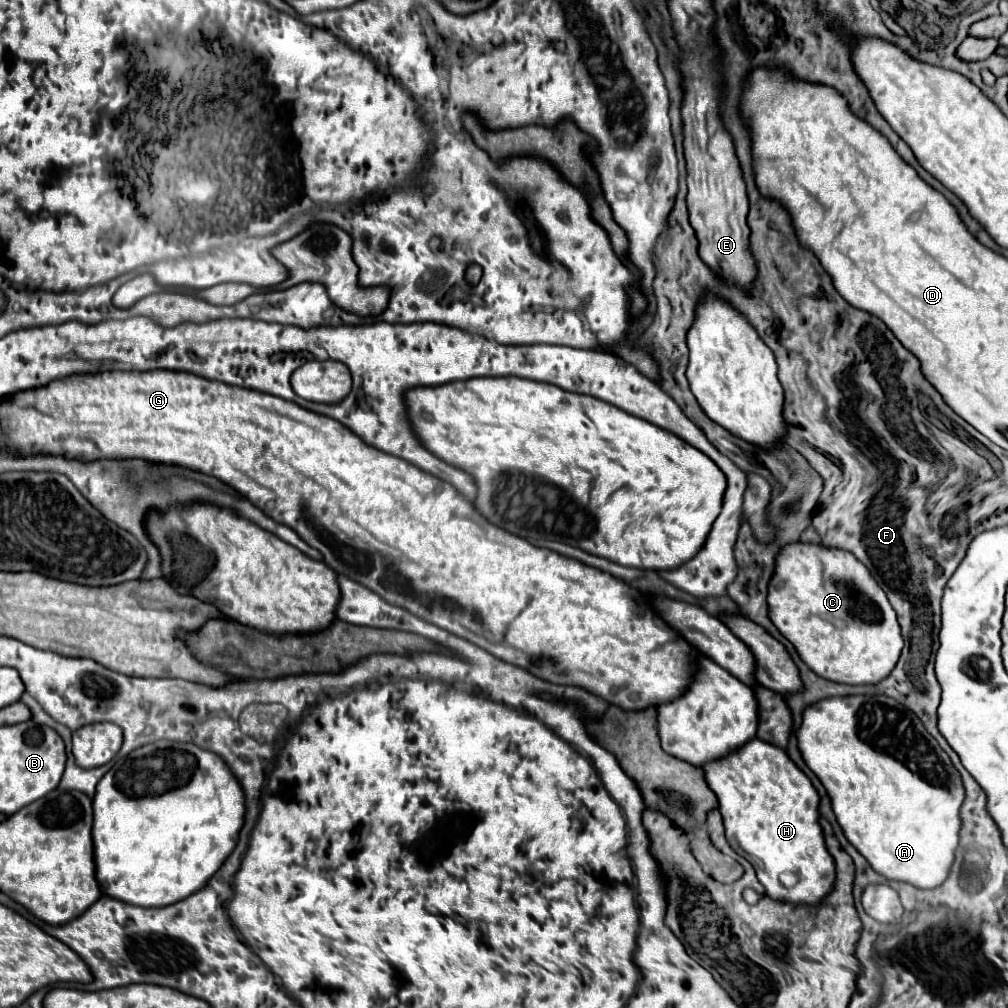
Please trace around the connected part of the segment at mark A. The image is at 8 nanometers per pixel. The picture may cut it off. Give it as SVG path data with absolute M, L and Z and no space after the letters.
M847 695L847 697L835 697L835 699L821 699L821 703L813 703L803 711L803 721L801 721L799 729L795 731L795 737L797 737L797 747L803 755L803 761L823 783L823 787L831 799L831 807L837 817L837 823L841 825L845 837L871 863L871 867L877 873L881 873L887 879L905 881L915 887L921 887L921 889L933 889L947 879L949 869L955 859L955 849L959 845L959 829L961 829L959 809L965 799L965 789L961 785L961 777L959 777L957 769L953 767L951 759L939 747L939 743L927 733L927 729L923 727L923 723L917 719L917 715L913 711L907 711L905 705L901 705L899 701L889 699L885 695Z

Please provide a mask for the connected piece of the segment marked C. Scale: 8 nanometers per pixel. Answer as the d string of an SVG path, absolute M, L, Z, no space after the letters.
M803 541L785 545L777 553L777 567L767 591L767 605L773 625L789 639L789 643L793 643L803 663L823 679L847 685L879 683L893 671L901 655L903 637L897 615L873 575L849 551Z

